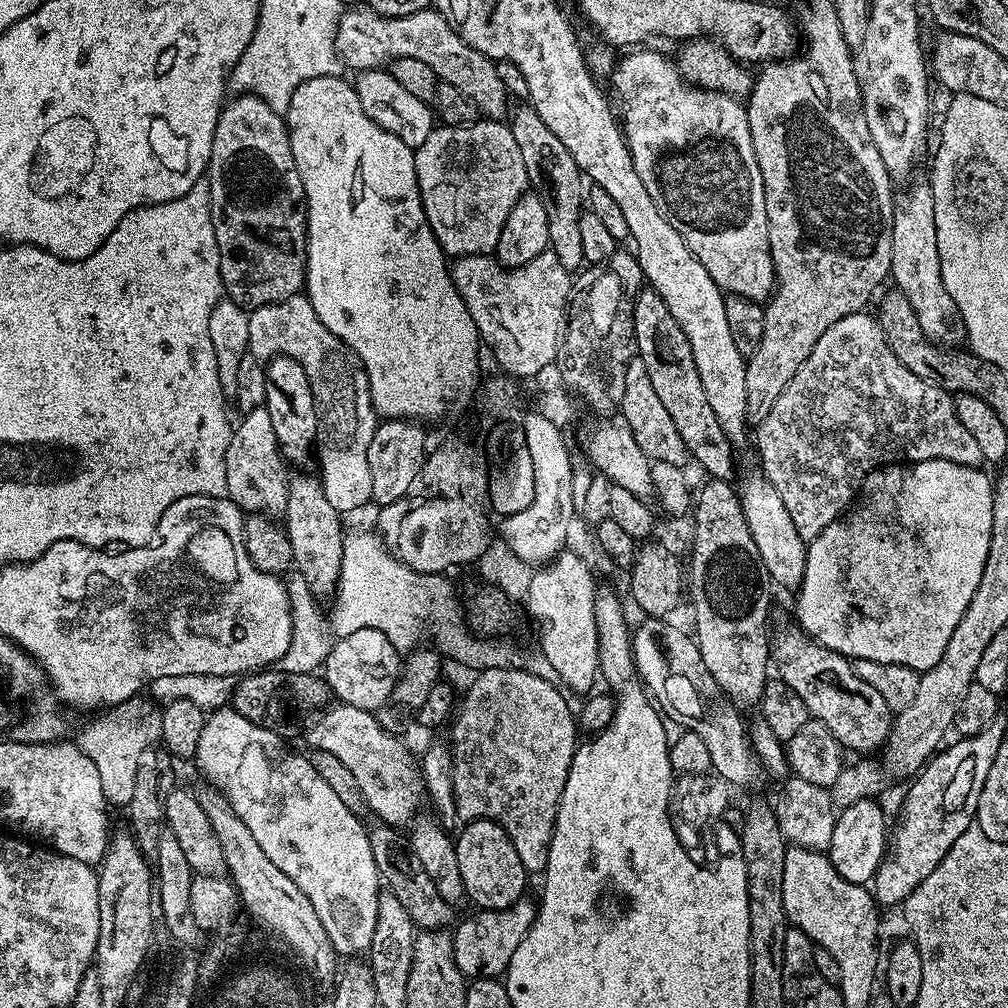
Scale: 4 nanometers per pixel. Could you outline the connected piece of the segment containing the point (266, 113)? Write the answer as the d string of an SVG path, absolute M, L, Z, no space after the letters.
M236 94L233 97L221 107L220 117L214 126L206 179L220 255L220 277L227 299L251 310L295 296L304 288L304 243L308 241L308 217L302 178L298 174L298 166L294 166L285 117L257 96Z

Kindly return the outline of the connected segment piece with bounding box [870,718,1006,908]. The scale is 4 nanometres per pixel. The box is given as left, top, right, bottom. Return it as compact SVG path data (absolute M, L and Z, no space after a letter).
M997 718L990 727L982 730L982 734L956 738L952 745L949 743L941 747L916 773L909 783L913 784L908 788L908 797L905 798L904 809L900 812L900 825L897 828L895 825L891 833L890 851L880 863L876 879L870 885L877 905L884 907L885 904L888 908L894 907L895 904L896 907L903 905L905 898L932 873L934 866L938 866L938 862L946 858L950 846L954 846L954 842L958 842L962 834L966 834L966 830L975 821L978 798L982 794L982 786L986 786L986 774L990 774L990 766L994 766L994 758L998 758L998 750L1005 738L1003 719Z

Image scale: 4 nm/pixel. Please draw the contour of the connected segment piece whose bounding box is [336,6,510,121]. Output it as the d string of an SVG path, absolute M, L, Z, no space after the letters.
M367 6L361 8L352 8L343 13L336 22L336 53L339 54L341 61L348 64L355 70L367 70L369 68L379 68L381 66L391 65L392 61L398 58L418 58L421 62L426 62L430 70L443 83L450 86L458 86L466 98L474 102L477 113L481 117L490 120L503 121L509 115L510 97L506 86L502 86L502 78L498 78L496 64L489 56L482 55L478 50L474 50L453 28L448 25L448 20L441 12L426 7L420 12L406 14L405 16L379 16Z

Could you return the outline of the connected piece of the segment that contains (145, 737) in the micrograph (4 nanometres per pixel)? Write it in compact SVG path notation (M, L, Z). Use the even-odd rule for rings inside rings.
M132 697L107 709L102 716L86 725L78 745L88 758L94 762L101 779L103 796L109 805L126 806L134 794L135 775L138 772L138 761L145 750L160 740L161 709L151 701L142 702L141 697Z

